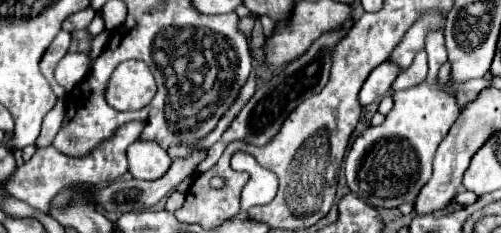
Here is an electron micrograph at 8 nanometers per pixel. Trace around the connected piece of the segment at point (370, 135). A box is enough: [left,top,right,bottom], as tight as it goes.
[346,28,460,208]

